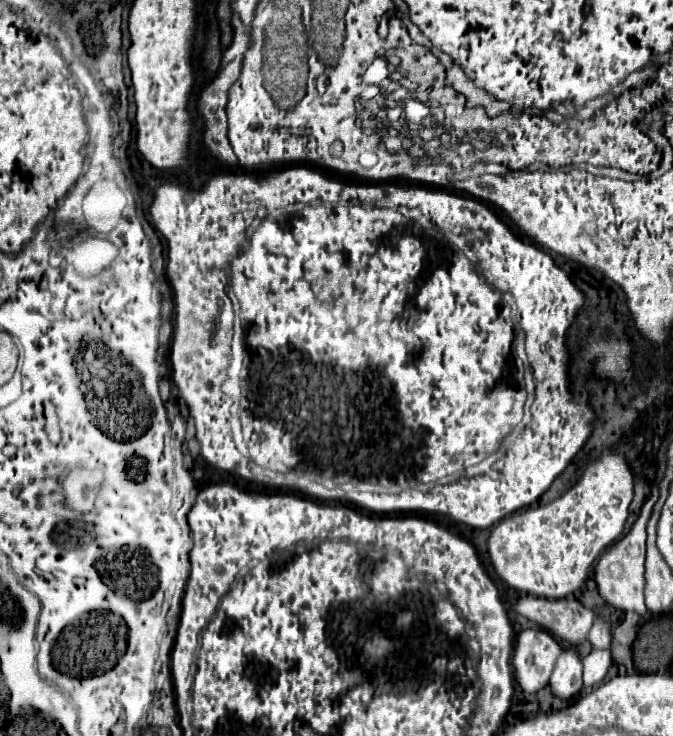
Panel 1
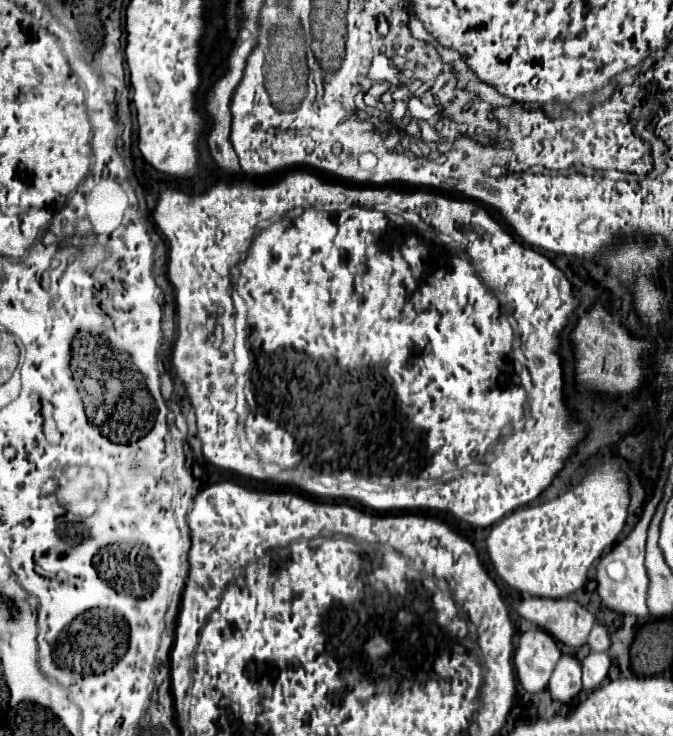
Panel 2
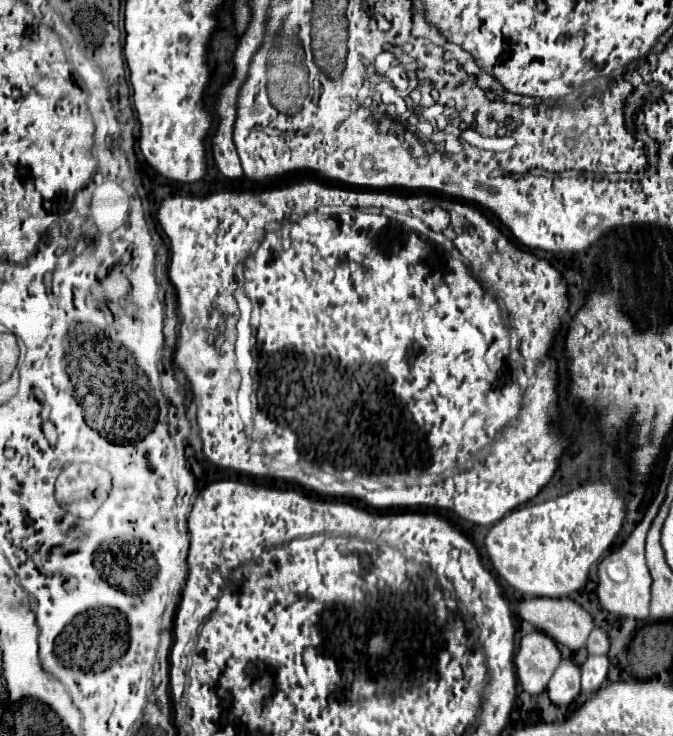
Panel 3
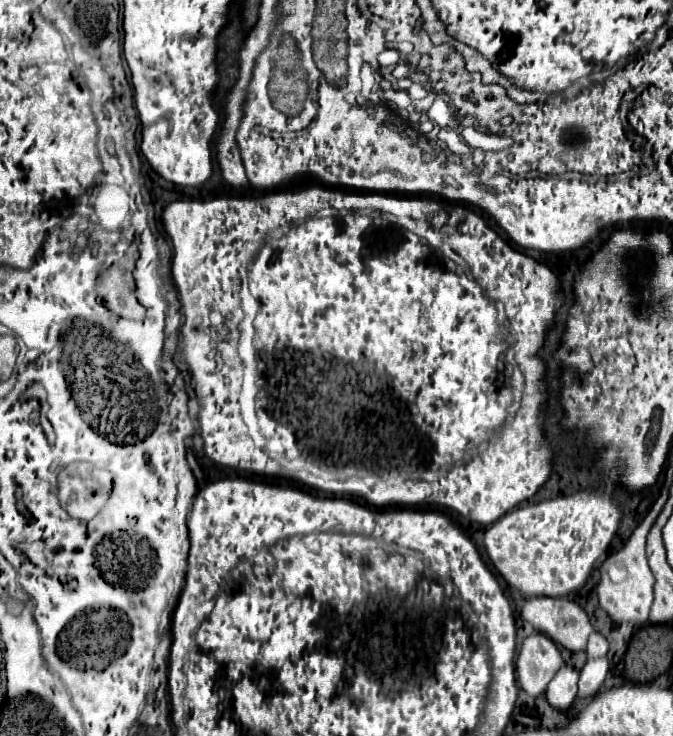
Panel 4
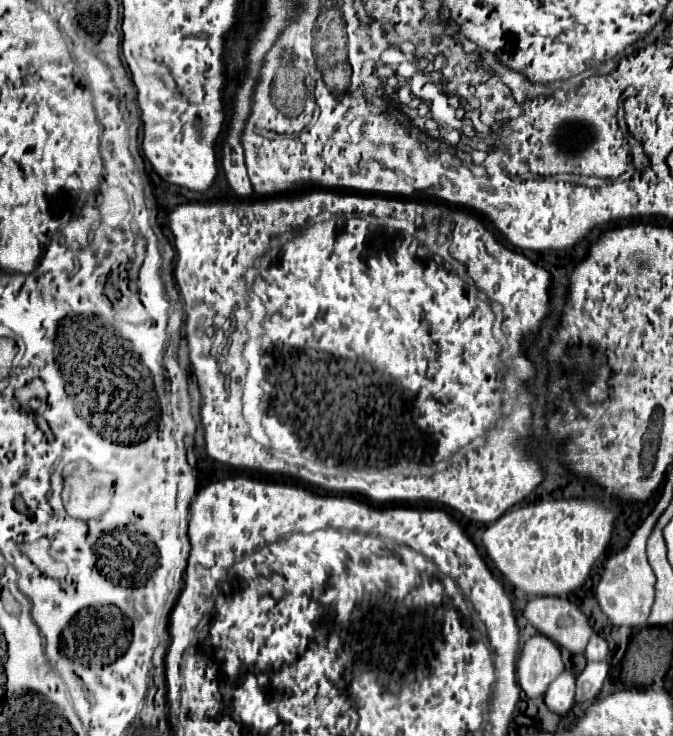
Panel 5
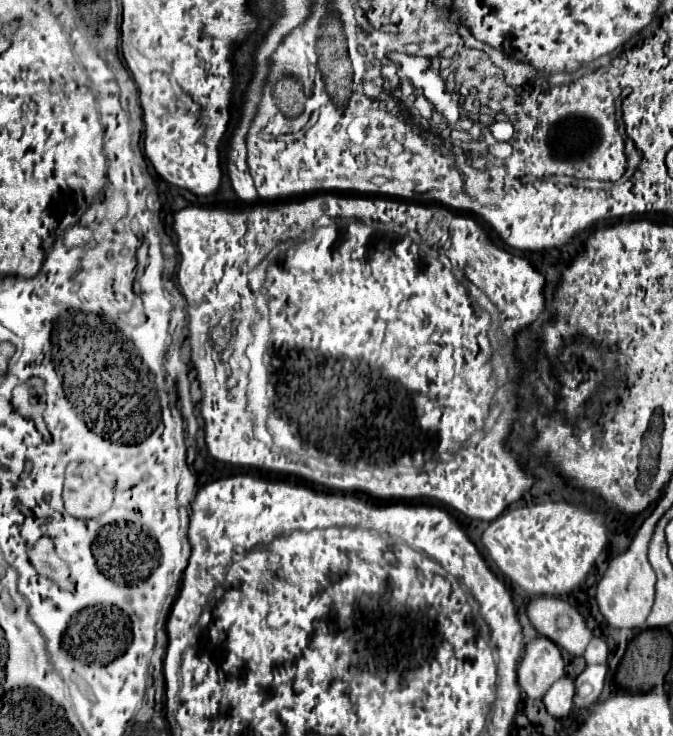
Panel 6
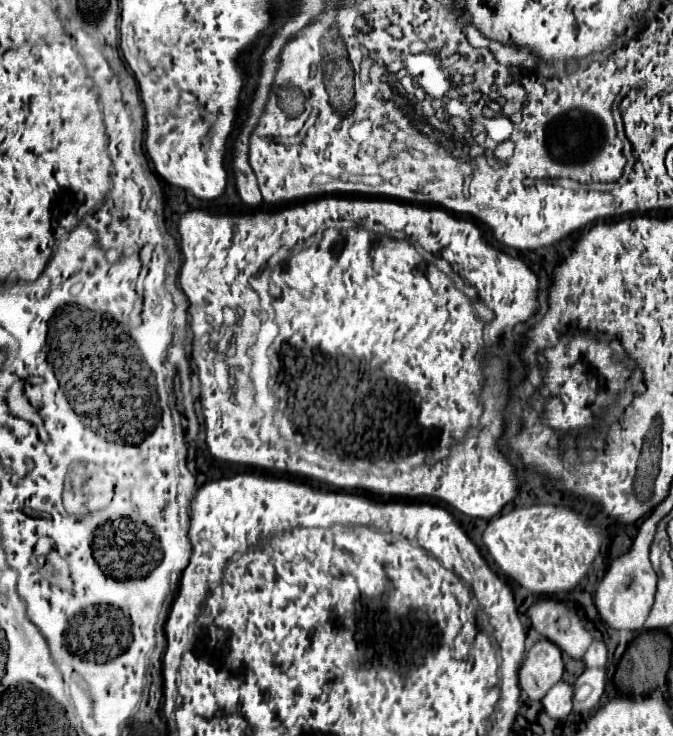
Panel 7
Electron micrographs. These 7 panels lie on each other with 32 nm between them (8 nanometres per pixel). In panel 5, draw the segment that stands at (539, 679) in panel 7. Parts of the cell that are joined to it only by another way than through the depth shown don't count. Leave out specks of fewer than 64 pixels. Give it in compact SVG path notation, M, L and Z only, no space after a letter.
M536 634L526 640L522 648L518 660L518 682L530 698L538 698L546 692L548 684L556 678L556 674L560 674L562 668L564 662L558 646L550 638Z

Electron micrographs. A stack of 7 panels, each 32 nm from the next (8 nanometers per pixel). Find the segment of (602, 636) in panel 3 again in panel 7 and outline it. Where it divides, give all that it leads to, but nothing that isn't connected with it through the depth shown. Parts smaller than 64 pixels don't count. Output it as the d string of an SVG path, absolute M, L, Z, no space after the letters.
M594 640L588 648L588 652L584 654L584 662L586 666L604 666L606 664L606 644L600 642L600 640Z

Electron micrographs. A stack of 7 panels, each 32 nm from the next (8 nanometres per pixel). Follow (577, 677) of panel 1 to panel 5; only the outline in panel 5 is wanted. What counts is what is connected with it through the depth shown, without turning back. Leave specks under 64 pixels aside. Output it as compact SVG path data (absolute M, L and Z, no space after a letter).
M564 670L546 690L544 700L548 708L556 714L566 714L572 704L574 704L574 694L576 694L576 674L570 670Z

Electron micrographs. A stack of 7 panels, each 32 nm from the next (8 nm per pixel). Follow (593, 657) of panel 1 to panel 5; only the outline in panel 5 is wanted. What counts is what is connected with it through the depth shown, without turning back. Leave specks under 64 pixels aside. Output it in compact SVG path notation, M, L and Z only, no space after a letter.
M602 660L602 662L588 662L586 668L582 670L582 674L576 680L576 686L578 686L576 702L592 700L600 692L606 674L608 674L606 660Z

